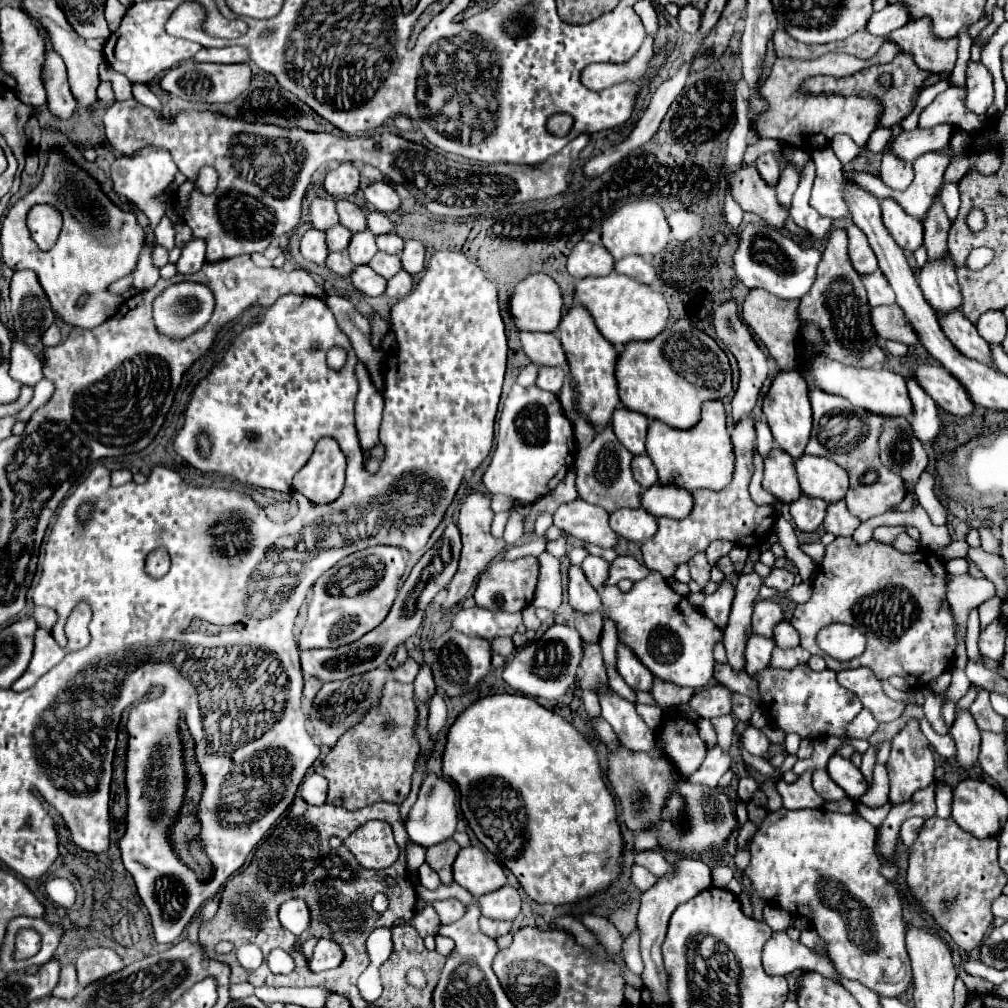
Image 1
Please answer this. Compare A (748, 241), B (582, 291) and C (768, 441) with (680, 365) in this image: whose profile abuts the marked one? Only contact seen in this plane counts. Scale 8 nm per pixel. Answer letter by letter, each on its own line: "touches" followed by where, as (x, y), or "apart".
A: apart
B: touches (647, 339)
C: apart

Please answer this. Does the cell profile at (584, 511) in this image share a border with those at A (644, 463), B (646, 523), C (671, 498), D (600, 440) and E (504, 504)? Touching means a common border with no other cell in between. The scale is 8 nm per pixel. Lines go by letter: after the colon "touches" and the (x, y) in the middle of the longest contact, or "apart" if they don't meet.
A: apart
B: touches (611, 527)
C: apart
D: touches (593, 504)
E: apart

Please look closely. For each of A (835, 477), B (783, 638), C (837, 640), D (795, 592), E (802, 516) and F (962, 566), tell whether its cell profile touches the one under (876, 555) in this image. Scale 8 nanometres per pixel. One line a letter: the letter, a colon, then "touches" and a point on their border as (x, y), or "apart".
A: apart
B: touches (795, 630)
C: touches (830, 655)
D: touches (810, 596)
E: apart
F: touches (946, 569)

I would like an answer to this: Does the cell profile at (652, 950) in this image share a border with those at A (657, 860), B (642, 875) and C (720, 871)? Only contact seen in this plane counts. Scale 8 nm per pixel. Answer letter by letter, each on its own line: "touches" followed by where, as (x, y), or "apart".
A: touches (666, 870)
B: touches (652, 886)
C: touches (711, 876)

